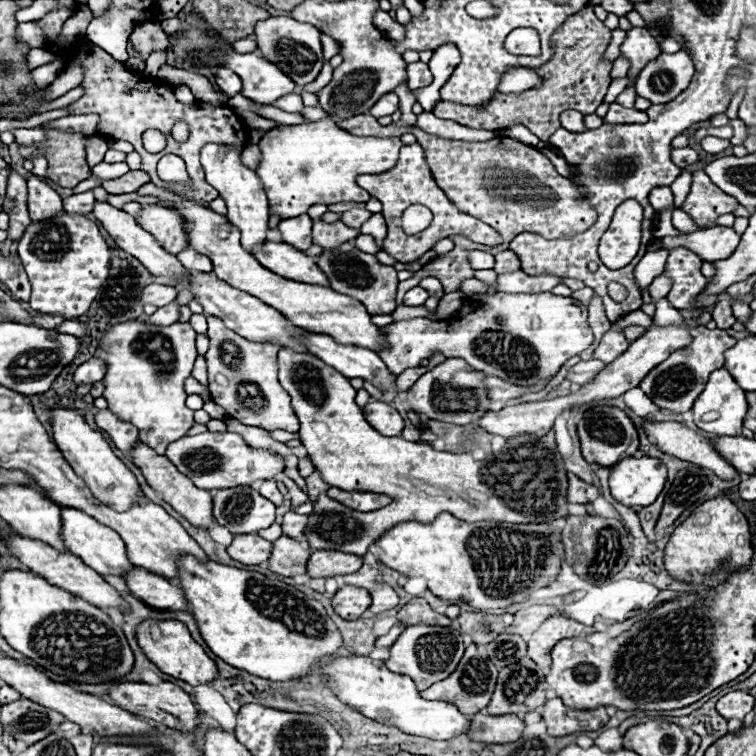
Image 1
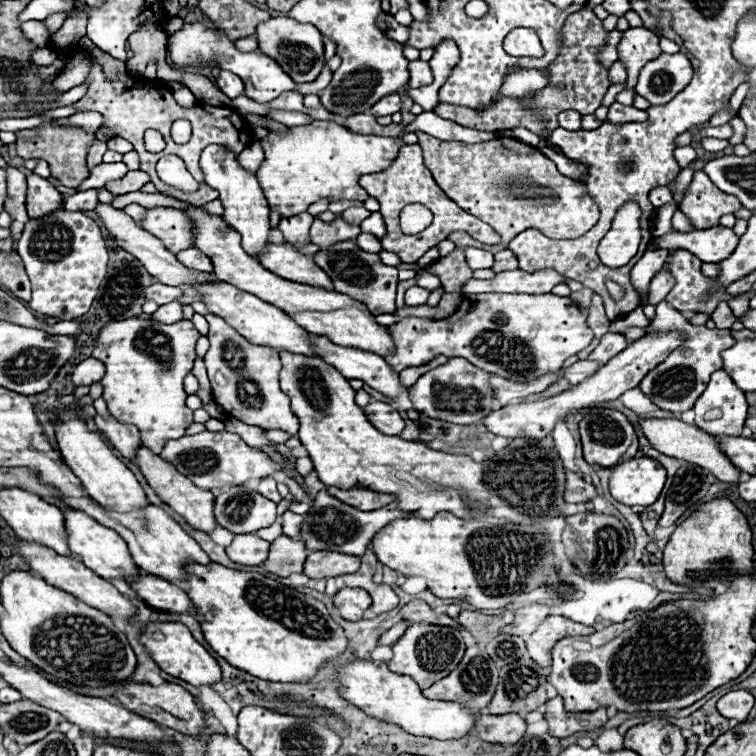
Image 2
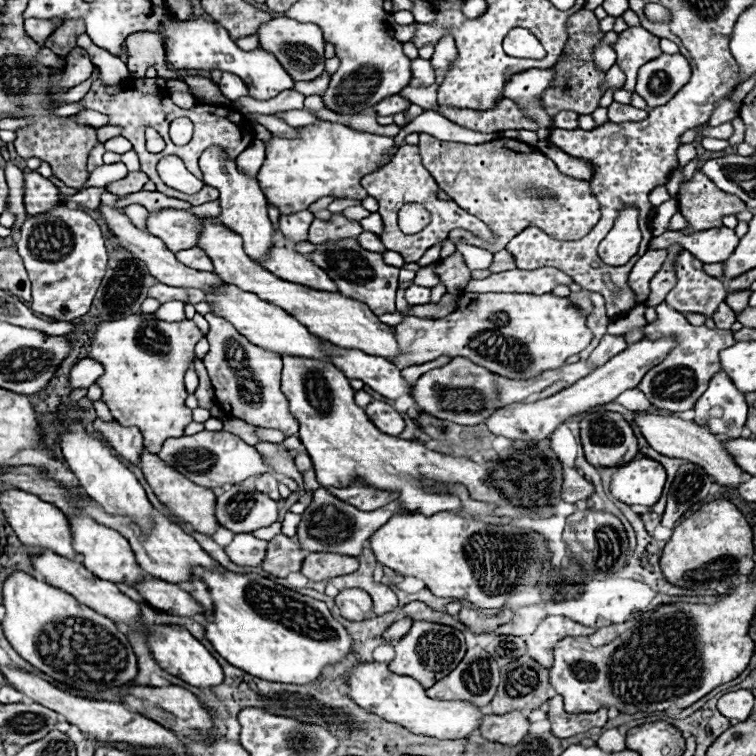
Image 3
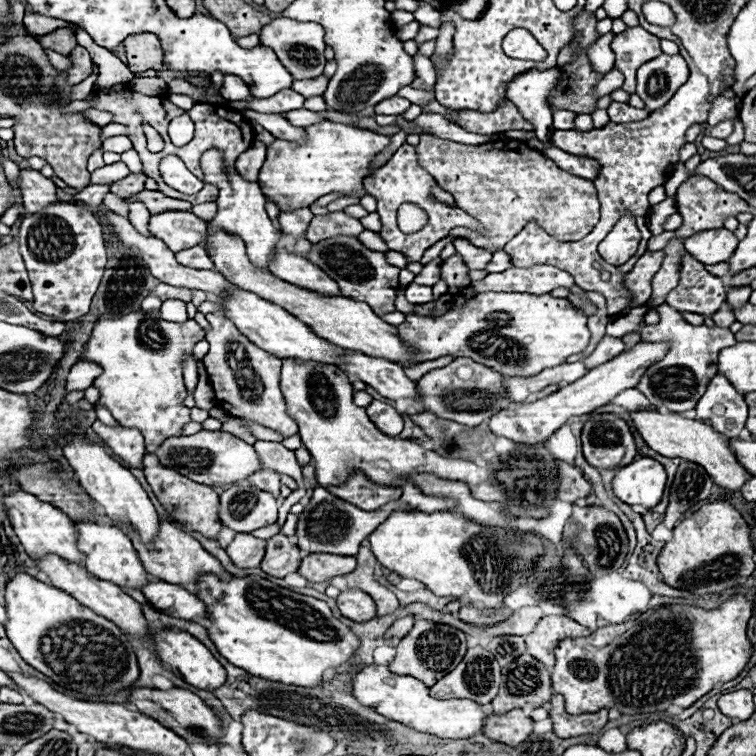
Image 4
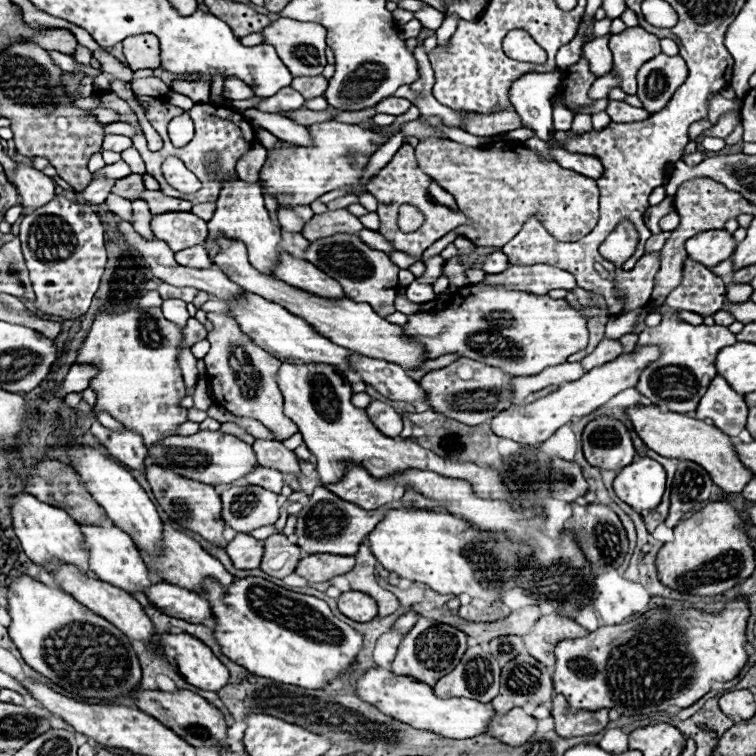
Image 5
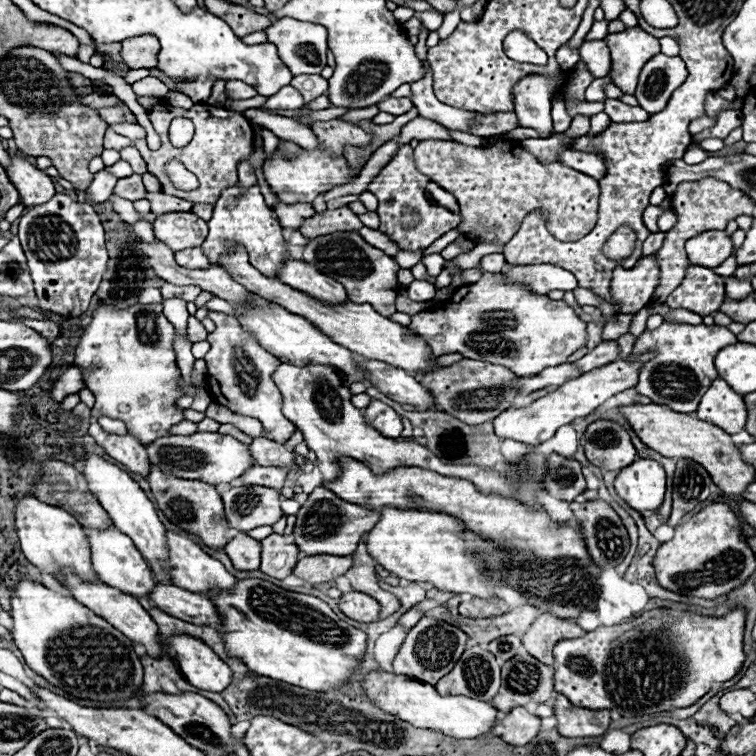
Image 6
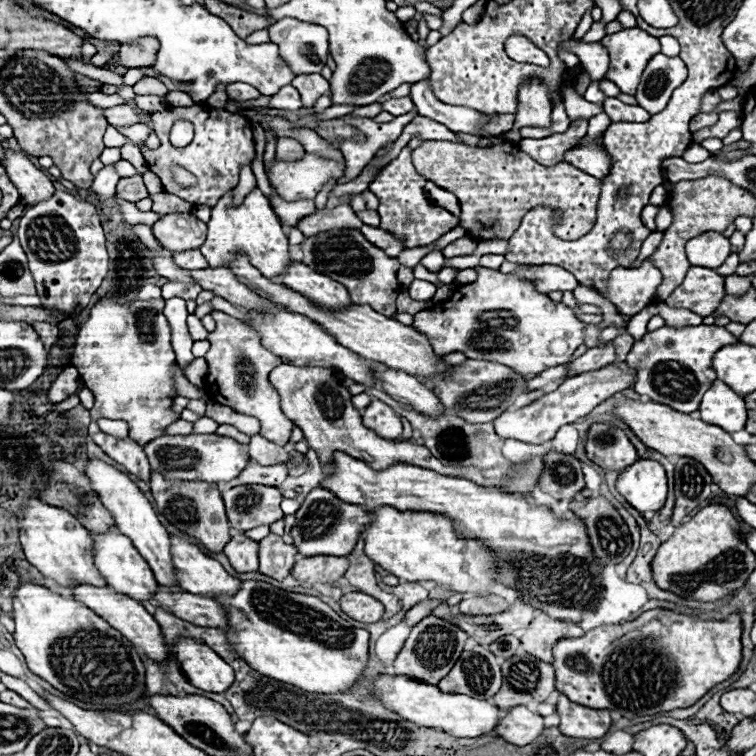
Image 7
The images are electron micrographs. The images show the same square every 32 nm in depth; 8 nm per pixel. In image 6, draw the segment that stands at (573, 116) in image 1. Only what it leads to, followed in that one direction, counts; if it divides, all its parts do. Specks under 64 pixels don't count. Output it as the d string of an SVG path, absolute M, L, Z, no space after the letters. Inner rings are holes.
M554 100L554 102L552 102L552 122L554 122L552 132L556 132L556 134L566 132L566 130L570 128L572 118L568 116L568 112L566 112L562 100Z

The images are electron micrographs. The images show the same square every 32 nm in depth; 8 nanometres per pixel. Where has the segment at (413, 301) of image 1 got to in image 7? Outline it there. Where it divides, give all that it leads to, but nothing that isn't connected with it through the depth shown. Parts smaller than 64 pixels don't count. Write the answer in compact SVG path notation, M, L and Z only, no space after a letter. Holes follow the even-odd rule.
M414 280L410 284L408 292L410 292L410 296L414 300L430 300L434 296L434 292L436 292L436 286L432 282L426 282L426 280Z

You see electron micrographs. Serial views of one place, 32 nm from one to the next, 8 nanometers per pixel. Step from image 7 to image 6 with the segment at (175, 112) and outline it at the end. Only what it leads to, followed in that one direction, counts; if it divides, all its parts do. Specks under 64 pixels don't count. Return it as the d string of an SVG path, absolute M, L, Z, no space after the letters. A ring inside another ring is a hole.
M162 104L158 110L150 110L148 116L150 116L150 122L154 124L154 130L158 132L158 136L162 140L162 146L158 150L148 150L146 140L138 140L134 144L142 152L142 158L148 164L148 172L152 172L160 180L162 190L166 194L178 196L178 198L188 200L192 204L214 204L220 198L222 190L236 186L236 182L238 182L238 162L250 158L250 154L254 152L254 136L252 136L254 132L252 132L250 122L242 114L236 114L236 112L230 112L230 110L224 110L224 108L214 108L214 106L208 106L208 104L194 104L190 110L174 108L170 104ZM180 116L190 118L194 122L196 134L194 134L194 138L188 146L174 148L168 140L168 128L170 128L170 122L174 118L180 118ZM170 160L182 162L186 166L186 170L190 170L192 174L198 176L198 182L200 182L198 190L190 190L190 192L176 190L176 186L170 182L170 178L166 174L166 164Z

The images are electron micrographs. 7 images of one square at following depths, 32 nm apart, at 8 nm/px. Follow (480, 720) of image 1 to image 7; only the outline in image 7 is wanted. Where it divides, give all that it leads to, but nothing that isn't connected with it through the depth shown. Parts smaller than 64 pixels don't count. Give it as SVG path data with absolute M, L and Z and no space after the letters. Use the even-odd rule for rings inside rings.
M514 706L496 726L498 736L516 746L526 746L534 742L542 734L542 730L546 730L544 718L528 710L526 706Z

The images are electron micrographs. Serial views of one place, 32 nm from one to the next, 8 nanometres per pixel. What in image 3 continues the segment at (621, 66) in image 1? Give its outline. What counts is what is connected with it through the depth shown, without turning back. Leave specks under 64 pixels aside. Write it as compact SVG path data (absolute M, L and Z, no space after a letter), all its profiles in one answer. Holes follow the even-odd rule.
M614 64L608 72L606 72L606 80L602 82L602 92L608 92L608 90L612 90L612 88L622 88L624 86L624 74L622 74L622 70Z

